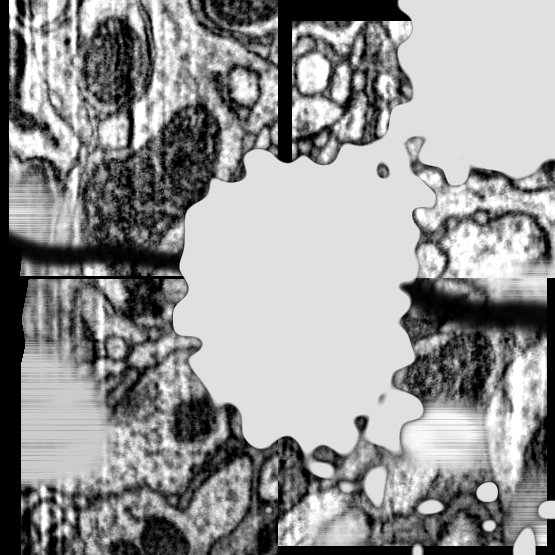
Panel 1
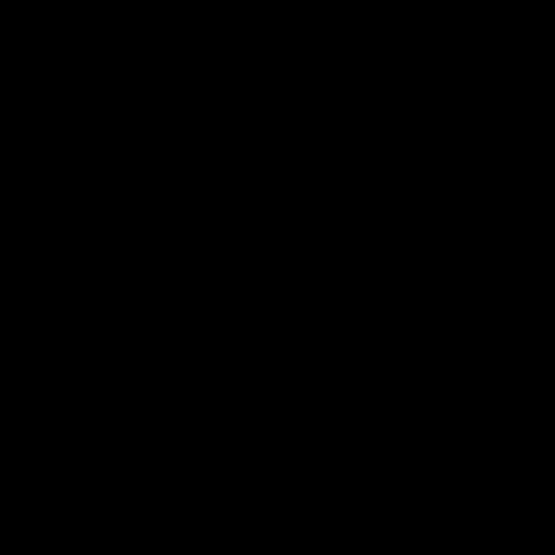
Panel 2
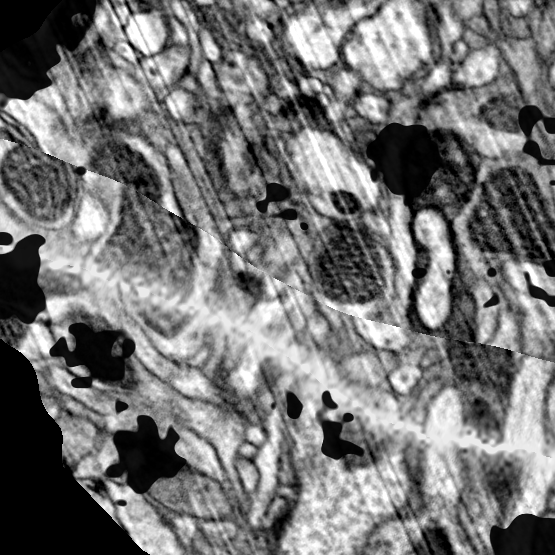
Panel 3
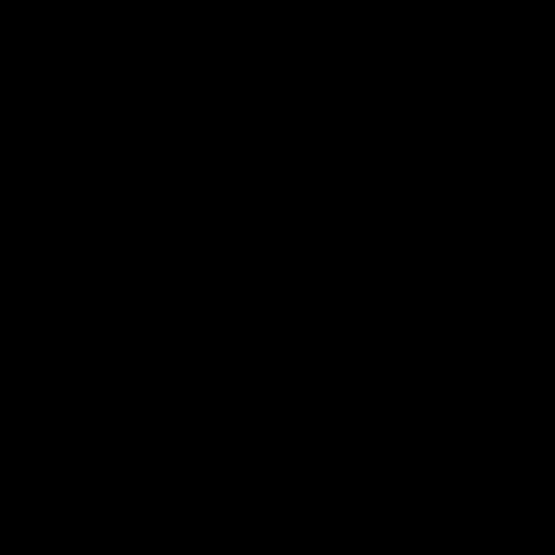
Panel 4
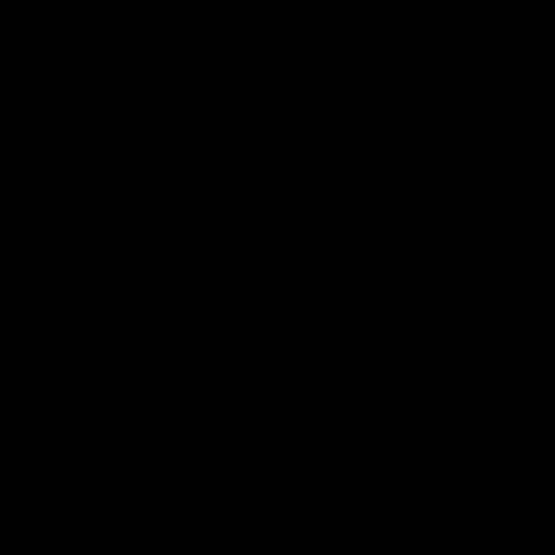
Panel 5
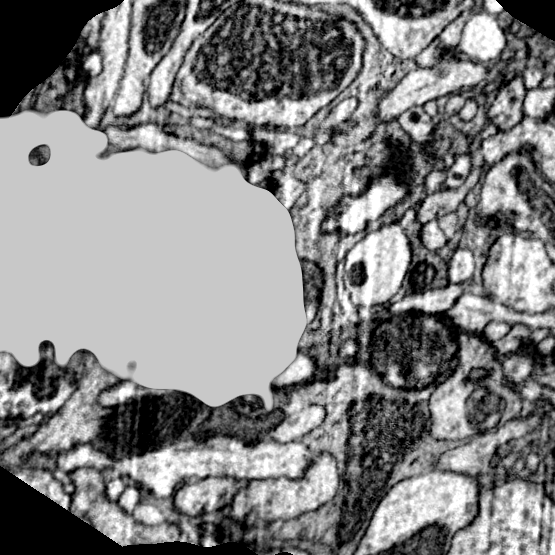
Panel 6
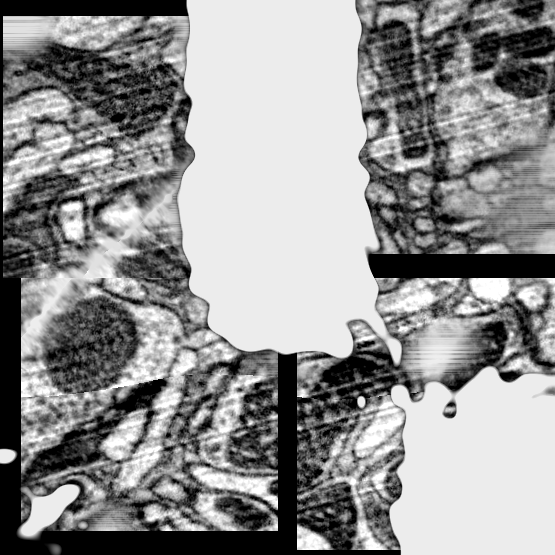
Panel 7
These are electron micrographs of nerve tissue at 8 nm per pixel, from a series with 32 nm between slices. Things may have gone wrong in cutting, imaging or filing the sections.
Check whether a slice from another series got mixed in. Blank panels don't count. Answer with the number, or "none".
none

